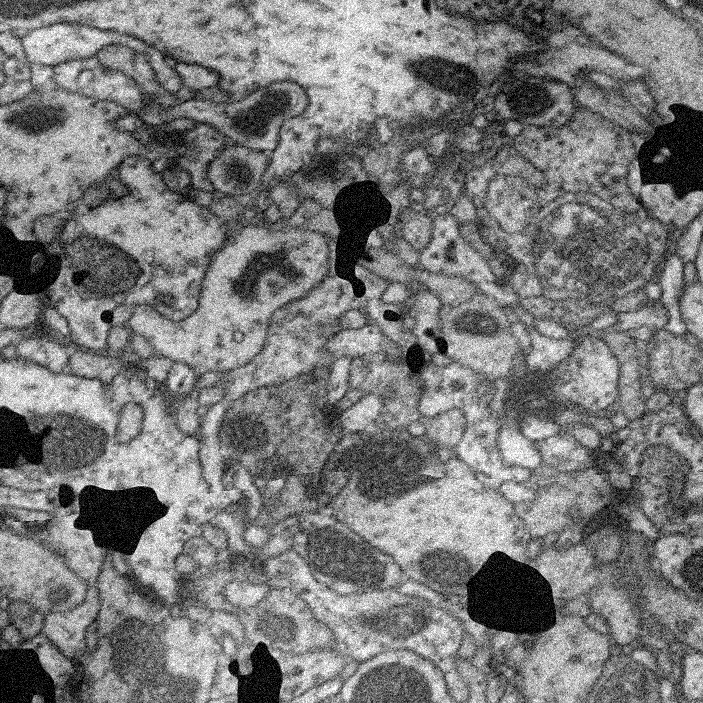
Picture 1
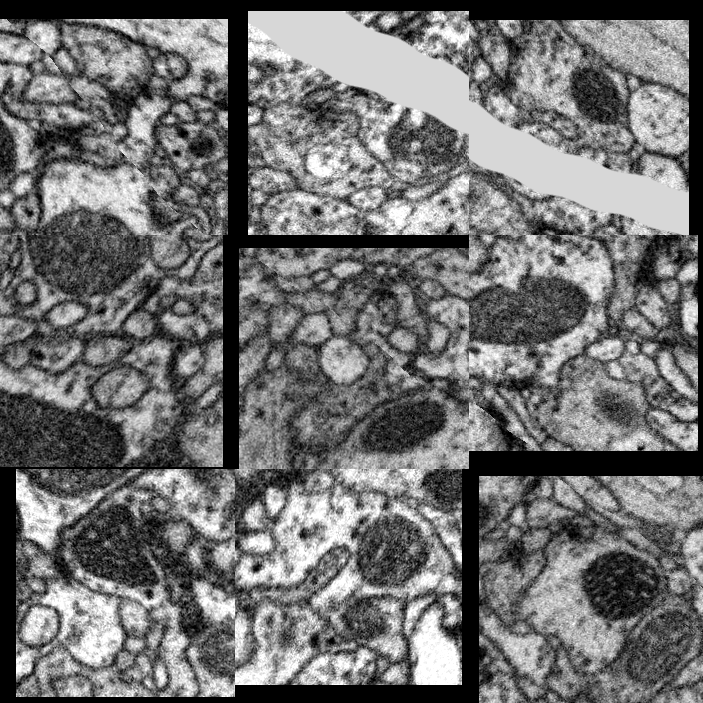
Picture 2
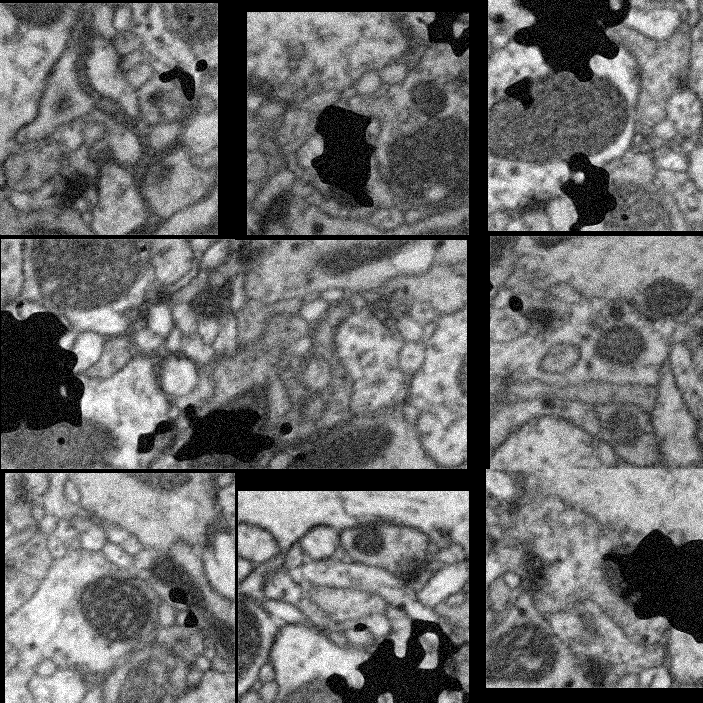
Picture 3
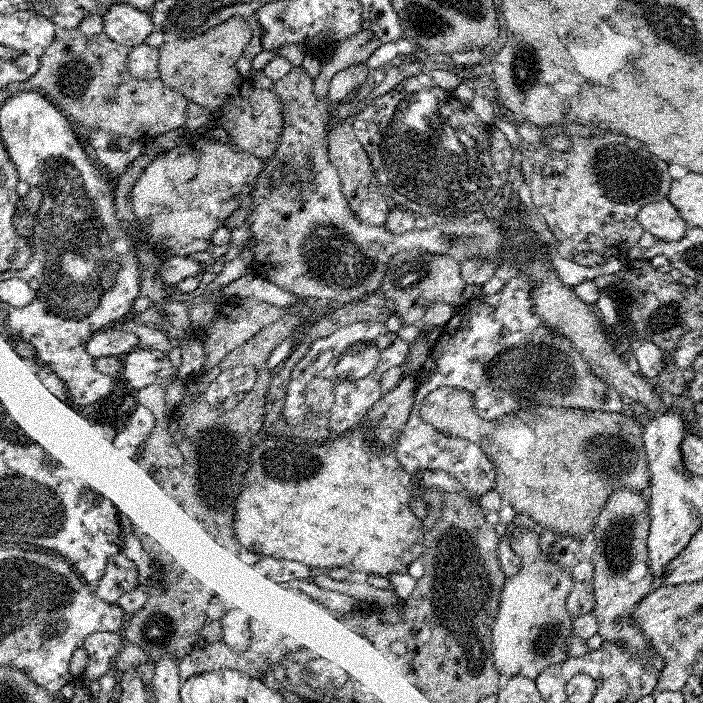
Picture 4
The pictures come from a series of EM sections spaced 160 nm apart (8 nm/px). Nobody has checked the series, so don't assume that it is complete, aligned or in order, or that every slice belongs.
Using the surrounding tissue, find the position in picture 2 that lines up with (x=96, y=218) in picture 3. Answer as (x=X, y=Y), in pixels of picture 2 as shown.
(x=164, y=688)

